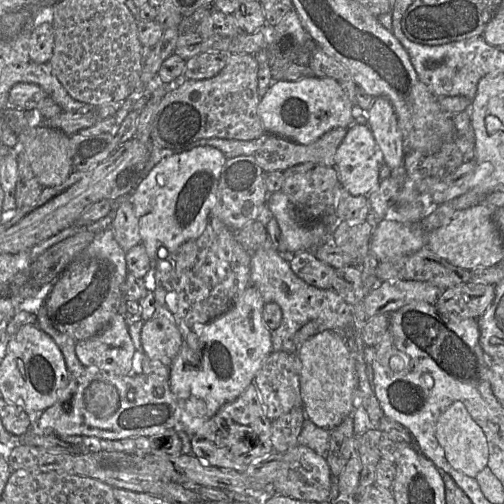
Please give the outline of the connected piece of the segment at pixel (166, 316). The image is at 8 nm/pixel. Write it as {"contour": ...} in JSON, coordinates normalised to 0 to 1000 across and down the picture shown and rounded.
{"contour":[[[312,601],[302,629],[284,641],[278,671],[282,698],[335,728],[363,681],[343,623],[325,603]]]}

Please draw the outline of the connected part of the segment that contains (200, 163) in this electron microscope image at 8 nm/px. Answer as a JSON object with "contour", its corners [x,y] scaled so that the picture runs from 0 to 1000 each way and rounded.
{"contour":[[[389,290],[319,317],[298,343],[282,355],[256,387],[276,438],[282,482],[300,518],[300,532],[335,538],[337,520],[325,516],[371,478],[395,472],[405,460],[419,423],[433,399],[433,373],[450,312],[421,290]]]}

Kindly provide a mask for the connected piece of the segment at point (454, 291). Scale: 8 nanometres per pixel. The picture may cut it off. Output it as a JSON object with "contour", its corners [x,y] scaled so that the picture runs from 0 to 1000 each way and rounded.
{"contour":[[[929,562],[879,575],[863,599],[875,625],[911,631],[952,629],[982,589],[982,565]]]}

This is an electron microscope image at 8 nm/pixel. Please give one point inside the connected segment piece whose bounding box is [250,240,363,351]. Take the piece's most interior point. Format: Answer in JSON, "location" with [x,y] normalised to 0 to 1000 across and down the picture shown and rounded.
{"location":[595,599]}

